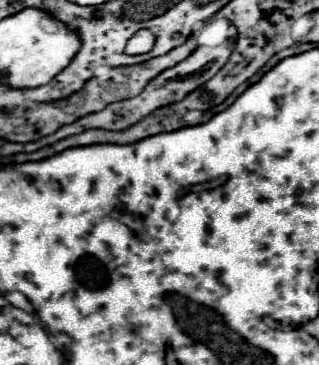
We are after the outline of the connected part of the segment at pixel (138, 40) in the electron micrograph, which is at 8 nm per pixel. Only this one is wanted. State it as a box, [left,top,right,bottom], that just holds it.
[126,28,156,54]

